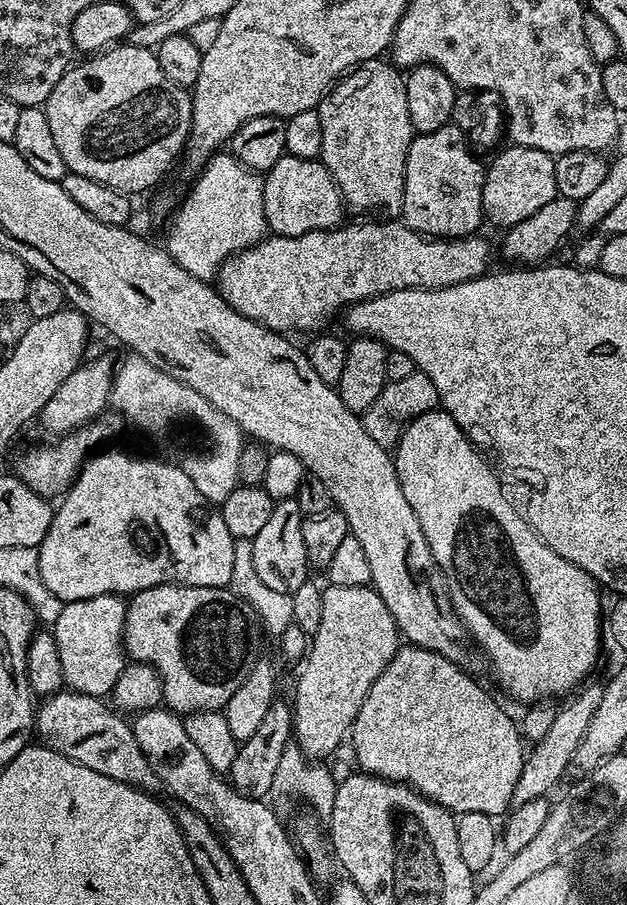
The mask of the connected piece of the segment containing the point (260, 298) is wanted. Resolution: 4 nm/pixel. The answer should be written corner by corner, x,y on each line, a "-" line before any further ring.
403,222
388,223
392,224
345,223
343,226
301,236
269,235
254,246
235,252
224,263
214,277
220,296
234,310
264,328
269,328
271,332
312,334
323,329
320,327
336,311
339,313
363,300
372,300
394,290
454,286
483,276
489,271
492,248
480,234
463,238
429,238
415,232

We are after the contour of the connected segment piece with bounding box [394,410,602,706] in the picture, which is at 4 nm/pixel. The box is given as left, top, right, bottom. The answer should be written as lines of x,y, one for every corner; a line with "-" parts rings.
443,410
427,412
418,418
414,418
404,427
399,442
394,449
394,459
396,462
396,473
398,482
402,482
402,494
406,494
406,502
410,502
410,510
418,518
418,526
422,526
422,534
426,534
426,542
432,551
434,562
440,568
444,576
444,582
448,586
448,596
452,599
452,605
460,620
464,624
464,629
472,637
475,647
479,649
486,659
492,663
492,672
496,675
496,680
513,696
516,700
521,700
524,706
531,706
537,700
547,698
567,697
577,691
589,679
592,667
596,664
596,659
600,656
600,636
602,640
602,608
600,612
600,592
601,585
586,570
574,566
574,562
566,562
562,554
554,554
550,546
546,546
540,541
540,536
531,528
527,520
518,511
517,505
508,499
508,494
504,490
504,485
500,482
500,477
494,471
493,465
478,451
475,444
468,438
468,434
463,432
450,418
450,414

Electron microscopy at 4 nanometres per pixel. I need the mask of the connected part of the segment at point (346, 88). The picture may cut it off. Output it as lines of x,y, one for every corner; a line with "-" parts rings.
384,58
375,60
367,60
365,64
359,65
347,73
329,91
328,95
320,101
318,111
320,121
322,122
322,150
320,151
319,159
328,167
330,174
334,178
334,182
340,188
340,195
344,197
345,205
349,209
357,208
360,212
389,212
389,217
396,218
401,215
404,206
404,175
406,174
406,154
412,145
412,123
410,122
410,110
406,110
406,86
404,81
405,73
397,68
395,64

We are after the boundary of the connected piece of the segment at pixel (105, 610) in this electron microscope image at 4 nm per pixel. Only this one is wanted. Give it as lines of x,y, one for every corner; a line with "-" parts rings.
110,594
65,603
54,625
54,635
58,642
58,658
62,658
64,683
71,691
101,698
111,693
126,665
124,619
127,609
121,597

